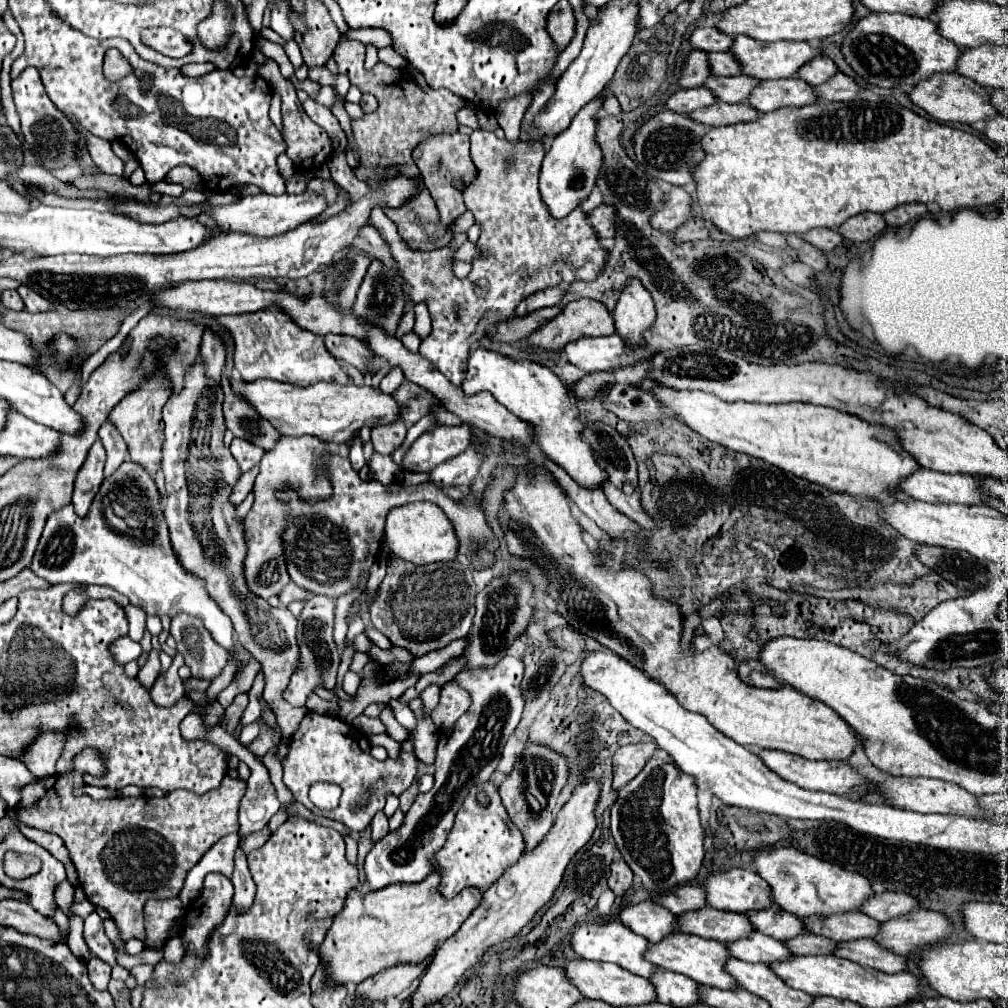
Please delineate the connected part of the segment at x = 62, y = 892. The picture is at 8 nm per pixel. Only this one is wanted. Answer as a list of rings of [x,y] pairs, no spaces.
[[[63,882],[55,892],[57,904],[75,904],[75,888],[69,882]]]

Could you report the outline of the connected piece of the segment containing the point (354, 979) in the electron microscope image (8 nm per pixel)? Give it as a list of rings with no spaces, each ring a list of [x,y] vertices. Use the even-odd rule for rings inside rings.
[[[429,874],[419,884],[393,884],[391,888],[383,888],[379,892],[359,892],[351,890],[347,894],[343,910],[335,916],[333,928],[329,928],[325,942],[319,946],[319,954],[327,960],[327,966],[331,968],[331,980],[339,980],[339,984],[359,984],[365,978],[373,976],[375,972],[381,972],[383,968],[395,966],[399,962],[419,964],[427,956],[435,952],[435,948],[447,940],[447,936],[453,936],[463,920],[473,912],[473,908],[479,906],[481,894],[475,888],[465,888],[459,892],[459,896],[447,900],[439,896],[439,874]]]

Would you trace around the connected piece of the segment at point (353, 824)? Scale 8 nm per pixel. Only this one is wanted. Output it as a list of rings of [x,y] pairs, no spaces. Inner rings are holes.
[[[307,712],[305,718],[301,720],[301,726],[289,740],[289,750],[287,750],[287,756],[283,758],[283,782],[293,792],[295,800],[305,804],[311,812],[323,814],[337,822],[343,822],[351,832],[361,832],[371,824],[375,812],[383,810],[387,796],[391,796],[391,794],[401,796],[415,782],[417,764],[419,764],[417,756],[413,752],[405,752],[405,750],[401,750],[397,758],[387,758],[385,762],[379,762],[369,754],[369,748],[371,748],[371,744],[367,740],[367,736],[361,734],[359,730],[355,730],[353,726],[345,724],[337,716]],[[317,780],[333,782],[343,788],[341,802],[335,810],[323,812],[311,804],[307,794],[309,794],[311,784]],[[387,784],[389,784],[389,790],[385,790]],[[367,786],[377,788],[377,792],[371,796],[371,804],[361,812],[353,812],[355,802],[363,796]]]

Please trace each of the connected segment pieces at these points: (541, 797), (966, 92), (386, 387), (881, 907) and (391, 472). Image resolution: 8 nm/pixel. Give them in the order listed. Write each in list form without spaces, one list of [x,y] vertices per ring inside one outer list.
[[[527,744],[511,774],[501,782],[499,794],[513,824],[523,830],[527,848],[535,848],[553,826],[553,808],[557,796],[569,778],[569,762],[565,756],[543,744]]]
[[[941,72],[933,74],[919,84],[913,86],[913,90],[907,94],[909,100],[923,108],[929,116],[933,116],[939,122],[963,122],[963,124],[977,124],[985,120],[987,116],[995,116],[995,108],[987,104],[987,88],[979,88],[979,84],[971,84],[965,76],[959,76],[955,72]]]
[[[391,370],[391,372],[381,380],[381,388],[383,388],[383,392],[395,392],[395,388],[399,388],[401,382],[403,382],[403,374]]]
[[[881,892],[873,894],[869,900],[865,900],[859,906],[859,912],[867,914],[873,920],[891,920],[891,916],[899,916],[903,912],[911,912],[917,908],[917,900],[911,898],[909,894],[899,894],[899,892]]]
[[[375,452],[373,460],[371,460],[371,466],[369,466],[373,478],[381,484],[388,486],[395,482],[395,477],[398,474],[398,465],[393,461],[390,456],[381,456]]]

